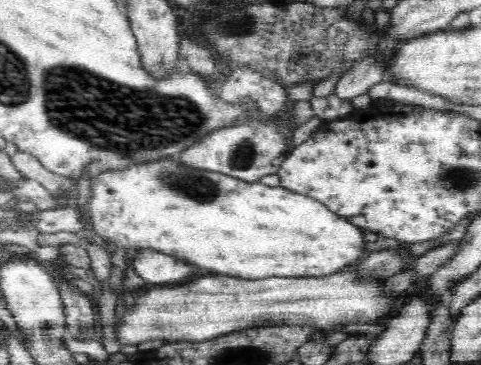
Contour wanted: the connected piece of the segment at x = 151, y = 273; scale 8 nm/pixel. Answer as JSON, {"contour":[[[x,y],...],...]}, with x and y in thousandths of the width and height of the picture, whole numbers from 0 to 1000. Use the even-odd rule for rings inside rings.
{"contour":[[[295,682],[277,710],[272,726],[283,737],[283,748],[312,775],[378,770],[412,742],[412,732],[403,732],[399,721],[362,699],[341,699],[320,682]]]}

